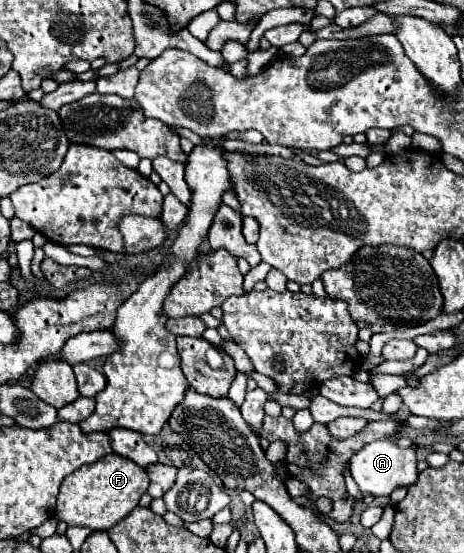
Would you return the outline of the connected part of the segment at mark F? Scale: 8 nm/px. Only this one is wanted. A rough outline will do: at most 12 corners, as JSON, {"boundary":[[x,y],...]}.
{"boundary":[[109,453],[67,475],[55,517],[107,531],[149,487]]}

